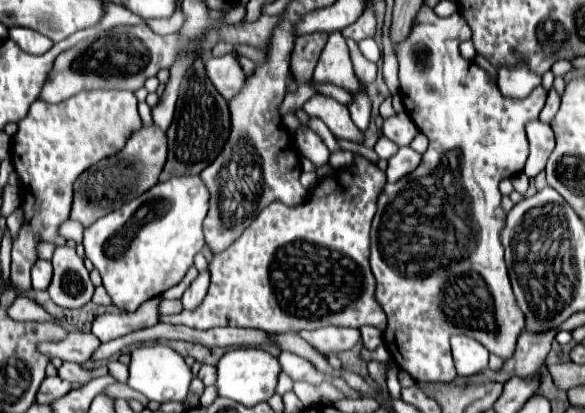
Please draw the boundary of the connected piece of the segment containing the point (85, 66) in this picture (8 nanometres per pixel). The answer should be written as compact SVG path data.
M146 24L142 26L118 26L100 34L96 38L84 40L62 52L54 68L42 88L40 100L58 104L68 100L70 96L82 90L100 90L100 88L116 88L116 90L130 90L136 92L144 86L146 78L156 76L162 68L172 68L172 64L180 58L180 34L158 36Z

